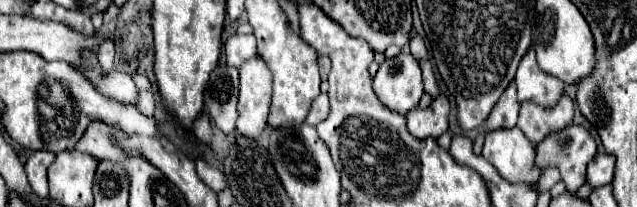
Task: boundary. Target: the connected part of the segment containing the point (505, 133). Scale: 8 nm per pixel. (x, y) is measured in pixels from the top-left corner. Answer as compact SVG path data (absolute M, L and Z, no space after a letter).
M519 127L497 129L485 137L481 153L509 183L525 183L537 189L541 169L535 165L535 147Z

